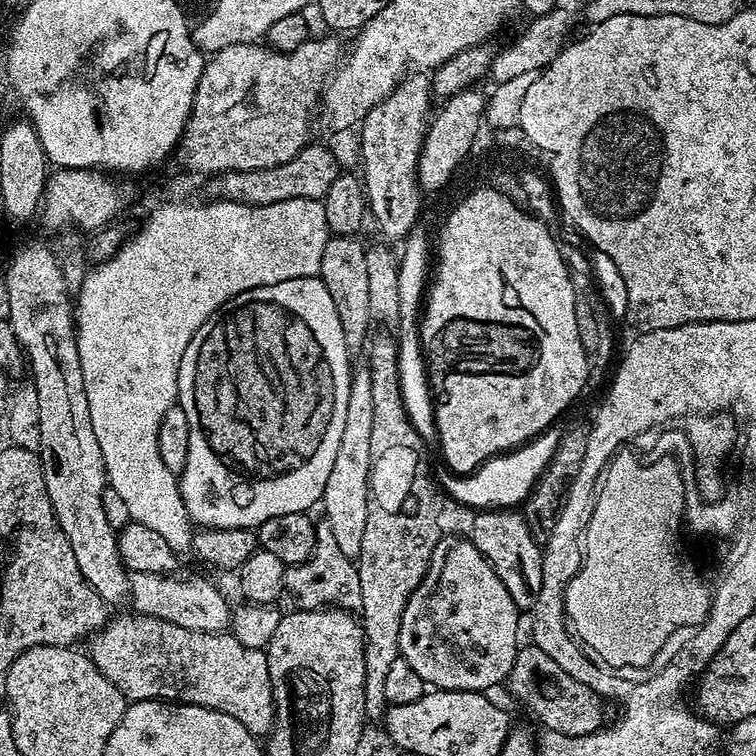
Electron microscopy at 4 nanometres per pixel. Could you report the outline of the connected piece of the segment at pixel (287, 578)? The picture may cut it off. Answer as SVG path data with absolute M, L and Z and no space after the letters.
M326 522L317 523L316 545L310 558L301 564L293 564L284 569L284 592L289 596L297 609L305 608L342 608L346 612L359 613L362 606L362 582L360 569L342 549L334 538L333 531Z

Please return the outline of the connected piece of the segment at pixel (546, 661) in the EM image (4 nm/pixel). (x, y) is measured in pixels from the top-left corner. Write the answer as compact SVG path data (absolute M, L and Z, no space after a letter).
M525 643L516 654L516 661L510 670L506 687L520 704L528 707L528 712L541 724L541 729L567 736L585 736L591 732L599 732L605 727L605 701L590 686L578 682L578 678L570 678L558 662L534 643Z

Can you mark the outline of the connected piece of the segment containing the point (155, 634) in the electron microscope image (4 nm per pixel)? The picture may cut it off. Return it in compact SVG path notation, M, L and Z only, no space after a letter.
M131 615L120 616L117 620L116 617L109 619L90 640L90 655L94 666L98 666L98 670L106 674L110 682L114 682L114 686L118 686L125 701L167 700L181 704L201 704L203 708L218 710L222 714L230 714L230 718L238 718L238 722L242 722L242 726L246 726L252 736L267 737L276 722L276 707L265 651L242 646L238 638L227 631L186 630L153 616Z

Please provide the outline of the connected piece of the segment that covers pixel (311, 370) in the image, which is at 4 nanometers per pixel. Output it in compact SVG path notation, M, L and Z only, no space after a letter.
M314 276L306 278L290 278L286 282L274 282L274 286L258 286L254 290L246 290L238 294L230 302L226 302L202 326L198 326L198 334L190 338L190 346L186 346L186 354L182 354L182 366L178 366L178 406L186 410L186 422L190 422L190 448L186 454L186 466L184 471L179 473L180 493L184 499L184 505L188 516L192 519L193 525L205 528L243 528L256 530L262 522L270 522L270 518L278 518L278 514L294 514L295 512L308 512L312 507L321 503L324 491L326 490L326 478L330 478L330 470L334 467L334 458L338 454L338 441L342 438L342 425L346 423L346 398L350 398L350 382L352 381L353 365L348 364L350 353L346 346L346 338L342 334L342 322L338 322L338 310L334 310L334 302L330 298L326 286Z

